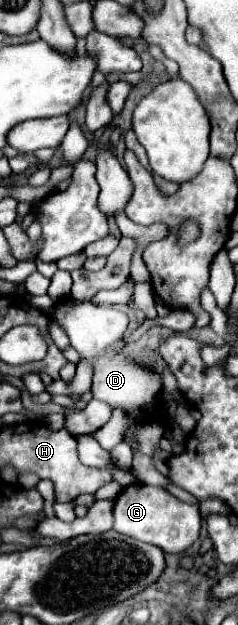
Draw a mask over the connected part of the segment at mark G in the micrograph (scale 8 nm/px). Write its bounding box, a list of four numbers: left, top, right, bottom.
[114,483,202,553]

